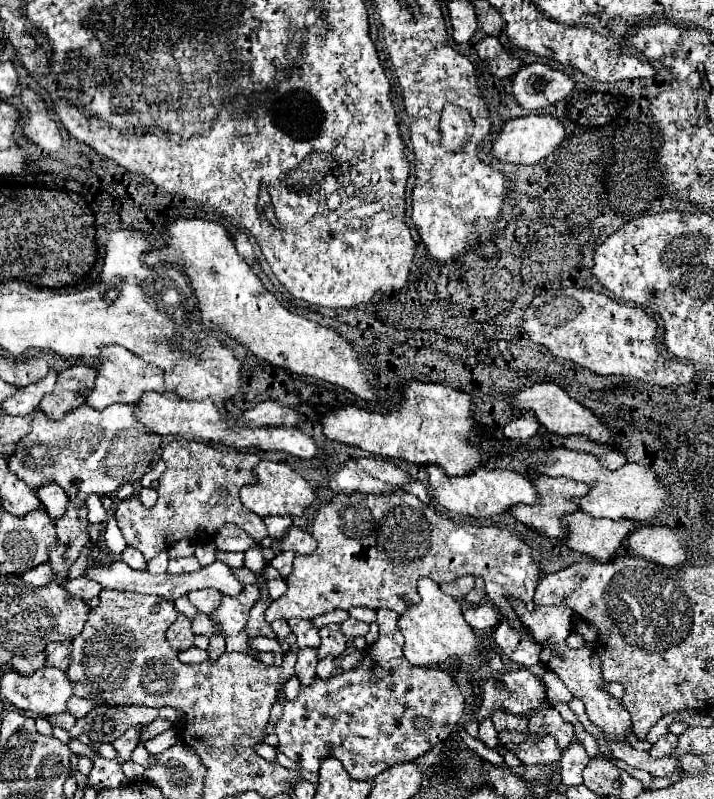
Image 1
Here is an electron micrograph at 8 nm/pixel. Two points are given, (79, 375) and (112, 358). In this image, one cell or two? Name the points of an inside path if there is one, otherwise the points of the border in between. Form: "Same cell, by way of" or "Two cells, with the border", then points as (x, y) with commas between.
Two cells, with the border (86, 402), (85, 398), (83, 396), (80, 396), (80, 390), (84, 386), (93, 388), (97, 376), (97, 372), (94, 368), (94, 365)

